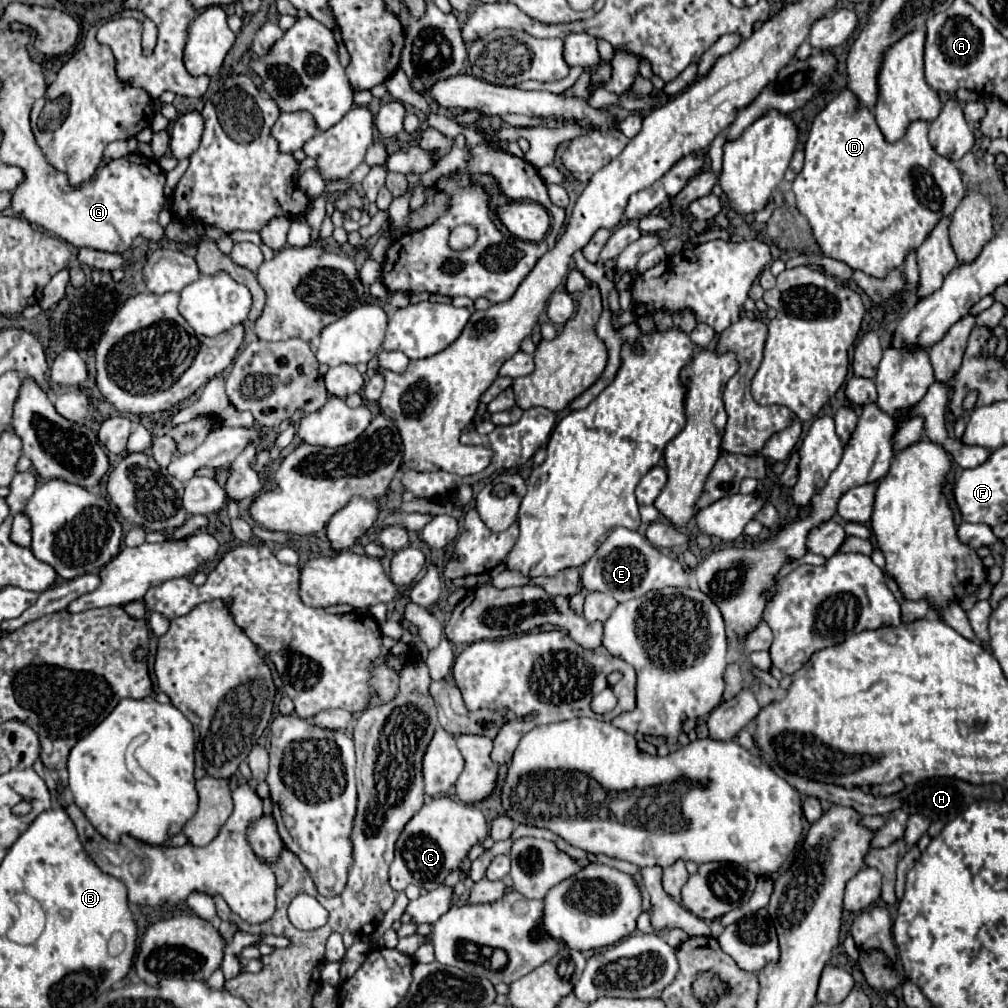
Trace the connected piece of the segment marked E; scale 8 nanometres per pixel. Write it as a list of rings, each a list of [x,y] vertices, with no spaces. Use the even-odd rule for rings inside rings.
[[[618,527],[596,551],[596,555],[582,567],[582,585],[586,591],[598,591],[614,597],[616,601],[628,601],[642,597],[648,591],[664,587],[682,587],[688,583],[688,569],[682,567],[676,559],[668,557],[660,549],[652,547],[646,537],[638,531]]]

